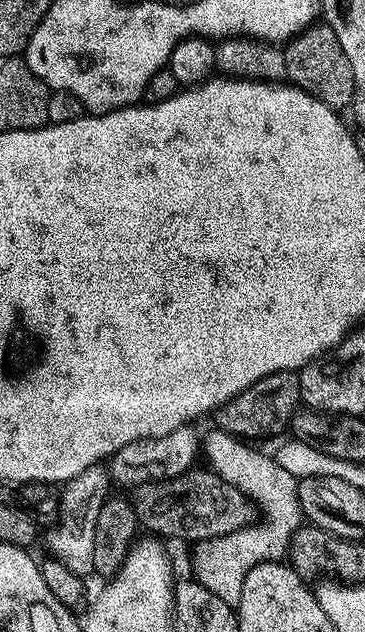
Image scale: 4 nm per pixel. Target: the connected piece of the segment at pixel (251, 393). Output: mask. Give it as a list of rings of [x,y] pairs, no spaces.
[[[273,373],[256,382],[245,392],[236,396],[227,405],[217,410],[217,428],[231,433],[233,437],[241,437],[247,442],[257,442],[257,437],[278,437],[291,428],[292,422],[302,405],[302,392],[298,382],[298,373]]]

